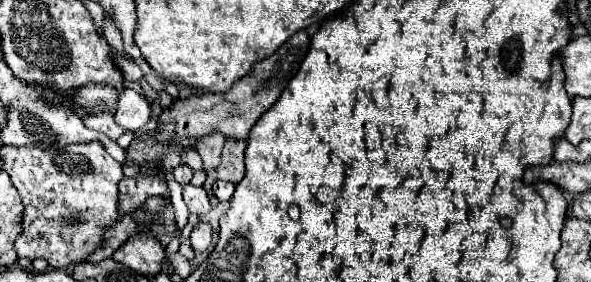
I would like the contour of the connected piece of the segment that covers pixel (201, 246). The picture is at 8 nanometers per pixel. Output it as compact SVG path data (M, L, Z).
M200 222L200 224L194 228L190 240L192 240L192 248L194 248L196 252L208 250L210 244L212 244L212 226L210 226L208 222Z

